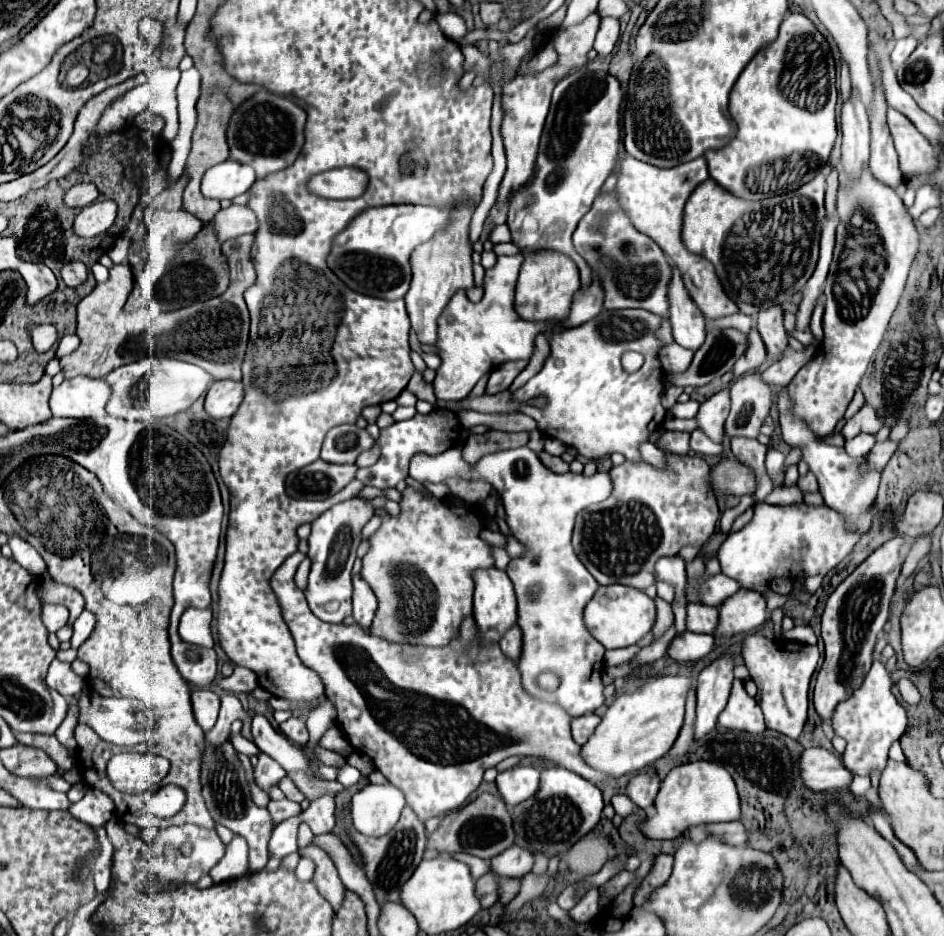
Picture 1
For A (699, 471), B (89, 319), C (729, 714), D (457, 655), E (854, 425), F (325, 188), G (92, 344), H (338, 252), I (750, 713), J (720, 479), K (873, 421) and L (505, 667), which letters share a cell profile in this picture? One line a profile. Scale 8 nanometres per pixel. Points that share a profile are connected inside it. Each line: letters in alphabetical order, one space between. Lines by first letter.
A
B G
C I
D L
E K
F
H
J

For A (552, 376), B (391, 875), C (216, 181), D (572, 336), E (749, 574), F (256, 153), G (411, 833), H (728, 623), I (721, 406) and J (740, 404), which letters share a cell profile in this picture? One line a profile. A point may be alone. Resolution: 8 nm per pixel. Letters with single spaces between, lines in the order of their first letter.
A D
B G
C
E
F
H
I
J

